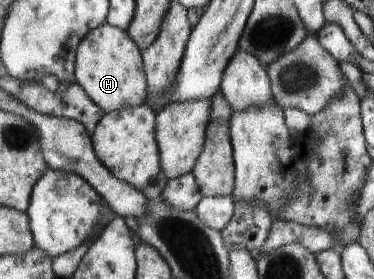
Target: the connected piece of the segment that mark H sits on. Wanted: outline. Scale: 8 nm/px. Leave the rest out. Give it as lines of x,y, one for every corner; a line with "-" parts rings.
101,23
99,27
91,29
76,48
75,82
105,114
142,106
147,95
142,51
127,32
110,23

